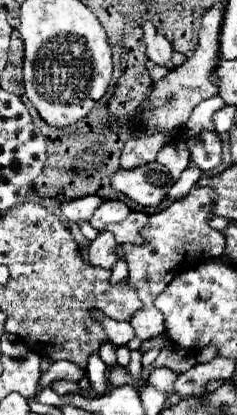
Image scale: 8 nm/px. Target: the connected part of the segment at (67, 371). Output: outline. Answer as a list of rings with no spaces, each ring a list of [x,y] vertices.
[[[54,362],[40,378],[40,388],[46,388],[48,384],[52,384],[58,378],[66,378],[66,380],[74,380],[78,382],[82,376],[86,376],[86,372],[82,372],[76,364],[72,362]]]

